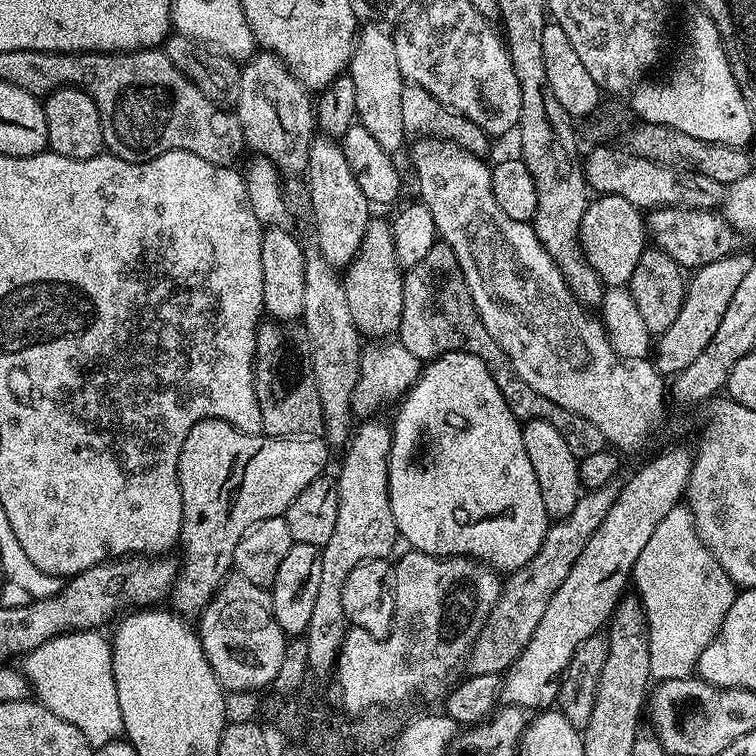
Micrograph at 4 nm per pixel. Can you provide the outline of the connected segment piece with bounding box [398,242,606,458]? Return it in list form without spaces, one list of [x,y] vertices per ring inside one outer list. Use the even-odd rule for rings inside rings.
[[[437,242],[432,249],[418,262],[418,266],[404,272],[404,289],[402,290],[402,322],[398,333],[398,343],[406,346],[410,354],[414,354],[421,362],[431,362],[444,356],[447,352],[469,352],[487,365],[494,382],[498,382],[498,390],[502,390],[502,398],[506,398],[506,406],[516,415],[517,420],[545,420],[566,438],[566,446],[577,458],[598,454],[606,448],[602,430],[594,426],[594,422],[574,414],[574,410],[566,410],[550,398],[542,398],[538,390],[526,386],[522,378],[516,376],[510,358],[490,338],[490,330],[482,326],[482,318],[474,306],[474,298],[470,294],[470,286],[462,274],[462,266],[458,266],[458,258],[452,247]]]

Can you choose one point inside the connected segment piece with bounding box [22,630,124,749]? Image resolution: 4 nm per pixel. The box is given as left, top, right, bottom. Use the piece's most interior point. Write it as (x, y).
(89, 700)

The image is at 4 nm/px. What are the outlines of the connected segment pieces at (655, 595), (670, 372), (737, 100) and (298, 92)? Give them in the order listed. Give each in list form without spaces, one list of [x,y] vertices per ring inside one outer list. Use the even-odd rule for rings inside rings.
[[[687,507],[670,510],[658,522],[650,542],[638,554],[632,580],[648,619],[650,674],[653,678],[692,676],[702,650],[718,634],[738,588],[696,533]]]
[[[740,250],[691,273],[686,284],[682,310],[678,310],[678,318],[674,318],[670,330],[663,332],[654,344],[654,363],[665,377],[671,378],[677,372],[686,370],[686,366],[690,366],[690,362],[694,362],[694,358],[698,358],[698,354],[702,354],[702,350],[710,346],[710,338],[718,334],[722,314],[726,314],[730,306],[730,298],[734,298],[742,278],[746,278],[753,262],[753,257],[748,257],[744,250]]]
[[[697,14],[689,22],[684,57],[668,80],[651,80],[641,83],[630,96],[632,109],[643,123],[670,126],[682,130],[682,134],[702,138],[702,142],[718,142],[742,149],[749,147],[754,121],[750,118],[746,98],[742,98],[742,90],[738,90],[732,63],[724,49],[724,38],[709,16]]]
[[[257,51],[241,67],[238,98],[234,105],[234,111],[242,126],[245,145],[253,153],[260,153],[266,158],[270,158],[285,177],[296,176],[299,172],[301,175],[308,171],[308,155],[314,139],[314,100],[313,97],[308,96],[311,96],[309,89],[298,82],[295,74],[273,52]]]

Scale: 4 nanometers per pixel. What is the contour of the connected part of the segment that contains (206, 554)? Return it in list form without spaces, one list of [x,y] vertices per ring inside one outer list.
[[[210,418],[200,420],[190,430],[182,444],[178,464],[182,490],[182,530],[179,543],[184,544],[180,575],[170,593],[170,604],[185,618],[195,617],[204,611],[216,591],[224,585],[234,568],[234,550],[245,532],[266,518],[283,516],[290,502],[310,486],[319,476],[325,475],[330,444],[323,435],[318,436],[269,436],[246,434],[230,422]]]

